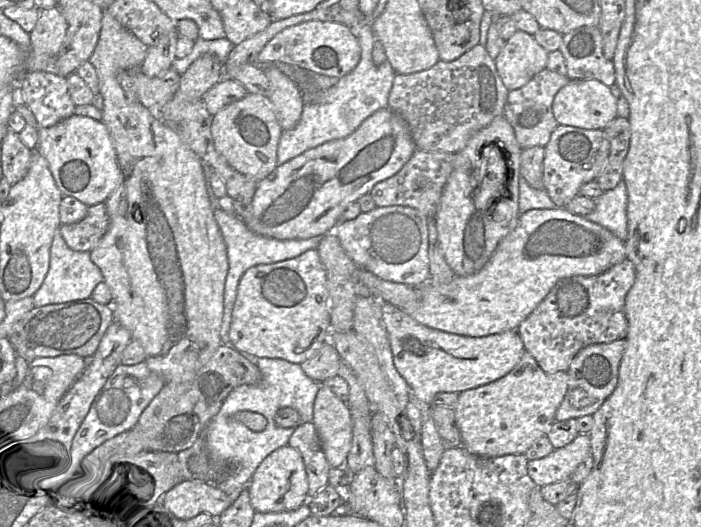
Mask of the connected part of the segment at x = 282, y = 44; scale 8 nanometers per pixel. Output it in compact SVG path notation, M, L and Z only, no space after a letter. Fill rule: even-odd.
M307 21L288 27L276 34L254 60L258 65L287 63L331 78L341 78L359 63L361 48L358 37L338 22Z

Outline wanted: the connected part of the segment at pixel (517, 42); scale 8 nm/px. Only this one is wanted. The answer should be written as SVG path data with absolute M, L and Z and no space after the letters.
M517 30L494 60L497 72L509 90L521 88L547 66L549 52L530 35Z

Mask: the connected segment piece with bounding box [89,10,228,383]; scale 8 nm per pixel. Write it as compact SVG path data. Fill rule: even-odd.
M103 11L100 38L89 62L93 65L99 79L100 94L103 98L102 122L107 127L114 144L117 161L121 169L121 182L104 203L109 216L109 226L96 247L90 252L90 258L100 269L103 282L111 290L114 321L130 332L132 340L136 340L142 345L148 368L161 376L165 382L186 383L222 346L220 330L223 319L223 296L228 272L228 258L226 245L211 206L210 188L205 177L202 160L183 142L176 130L155 118L140 102L128 102L117 80L117 75L121 71L139 68L147 56L147 50L148 47L133 33L124 28L108 11Z

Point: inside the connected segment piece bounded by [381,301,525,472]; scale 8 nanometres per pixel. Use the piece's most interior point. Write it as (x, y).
(431, 361)

